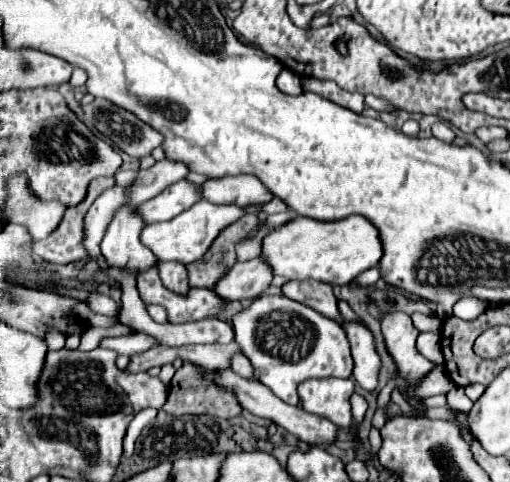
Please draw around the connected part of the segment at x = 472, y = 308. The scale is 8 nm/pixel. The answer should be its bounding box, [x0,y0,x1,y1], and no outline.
[453,297,489,321]

